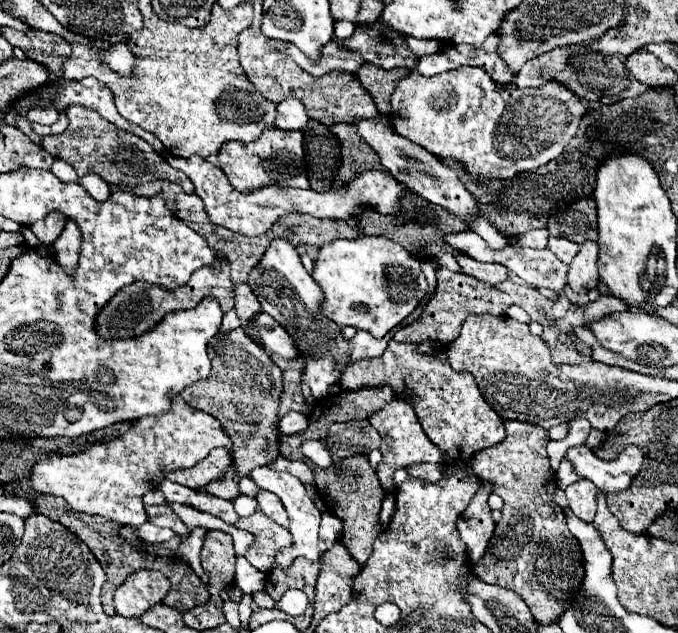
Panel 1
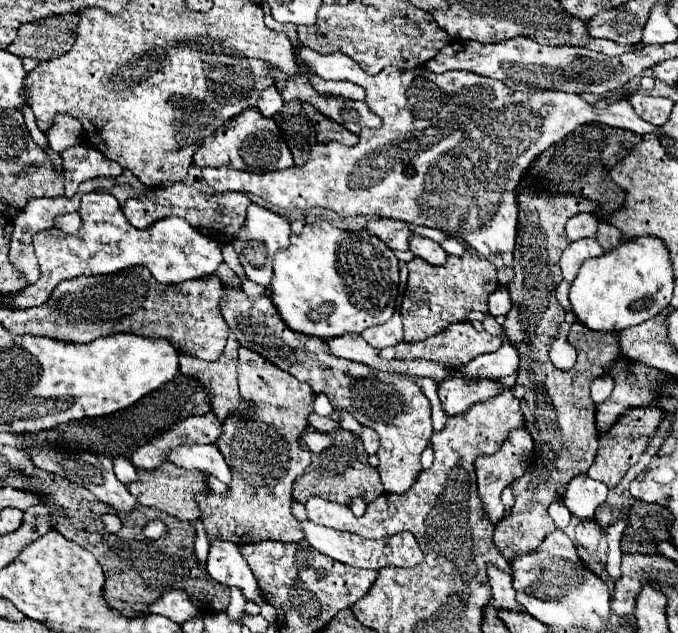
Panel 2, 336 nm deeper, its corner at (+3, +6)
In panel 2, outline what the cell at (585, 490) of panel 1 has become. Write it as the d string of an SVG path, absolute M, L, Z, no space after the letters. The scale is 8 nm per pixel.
M579 523L575 527L575 539L577 539L577 543L581 547L585 547L589 553L597 551L599 537L601 537L601 531L599 531L597 523Z

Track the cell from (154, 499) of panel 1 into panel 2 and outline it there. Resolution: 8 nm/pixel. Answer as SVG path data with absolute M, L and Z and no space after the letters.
M117 457L117 459L113 459L113 469L115 469L115 475L117 475L117 479L121 481L121 483L129 483L129 481L135 481L135 477L137 477L137 469L125 459L125 457Z

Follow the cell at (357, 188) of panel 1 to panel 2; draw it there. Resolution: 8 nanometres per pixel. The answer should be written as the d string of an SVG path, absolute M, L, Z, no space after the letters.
M305 45L297 49L297 59L301 65L321 79L331 81L351 81L367 91L367 105L375 115L381 117L383 125L379 129L363 129L359 143L355 147L345 147L339 141L317 143L309 149L305 165L271 171L271 173L249 173L235 167L205 167L203 179L217 193L229 191L249 191L279 209L311 209L323 207L339 215L373 215L399 219L409 225L425 225L441 229L451 237L459 237L471 245L477 253L489 257L495 253L511 253L515 245L517 231L517 199L515 187L521 181L527 167L553 143L561 141L565 135L573 133L585 123L603 123L611 127L621 127L635 131L639 135L657 131L659 127L643 121L629 101L617 101L603 109L589 105L575 93L563 91L513 91L501 81L489 77L479 77L477 73L449 71L443 75L429 73L425 67L417 69L397 69L385 67L377 75L365 73L357 61L349 55L317 53Z

